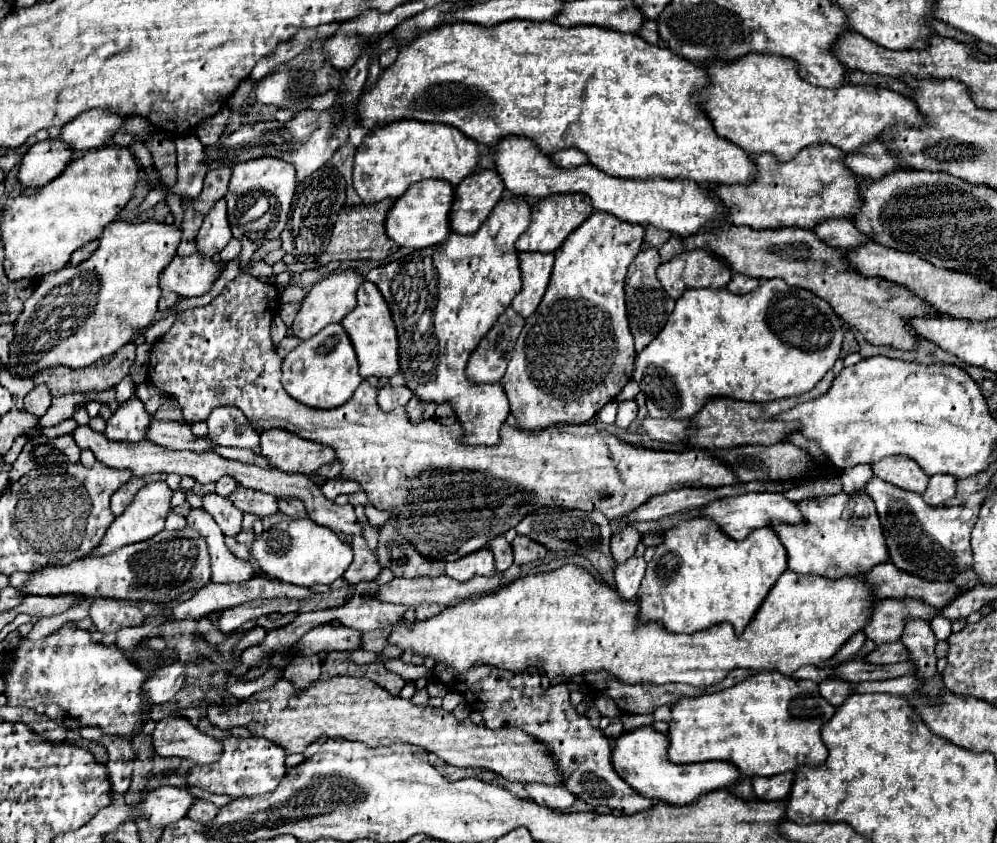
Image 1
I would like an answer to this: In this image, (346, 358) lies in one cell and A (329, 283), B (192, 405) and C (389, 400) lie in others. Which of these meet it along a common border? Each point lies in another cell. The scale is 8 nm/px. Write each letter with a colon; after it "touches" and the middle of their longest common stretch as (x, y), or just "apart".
A: touches (320, 330)
B: touches (306, 404)
C: apart

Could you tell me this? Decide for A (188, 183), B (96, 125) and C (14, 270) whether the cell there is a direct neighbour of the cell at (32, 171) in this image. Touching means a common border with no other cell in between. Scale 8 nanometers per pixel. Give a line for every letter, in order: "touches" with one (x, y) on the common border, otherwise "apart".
A: apart
B: touches (67, 146)
C: touches (47, 182)

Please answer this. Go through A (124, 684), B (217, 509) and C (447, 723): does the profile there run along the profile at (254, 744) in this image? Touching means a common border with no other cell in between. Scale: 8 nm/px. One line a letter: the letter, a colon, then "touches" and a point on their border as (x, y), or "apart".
A: apart
B: apart
C: touches (273, 743)

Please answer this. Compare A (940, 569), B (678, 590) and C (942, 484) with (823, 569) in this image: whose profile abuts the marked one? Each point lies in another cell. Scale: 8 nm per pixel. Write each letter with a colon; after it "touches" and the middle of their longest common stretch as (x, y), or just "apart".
A: touches (885, 535)
B: touches (782, 544)
C: apart

